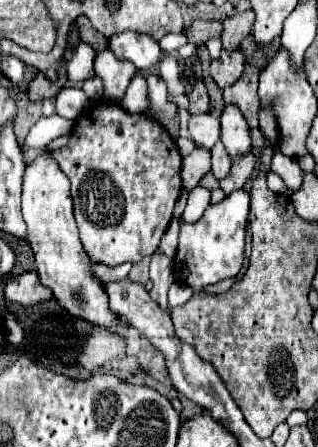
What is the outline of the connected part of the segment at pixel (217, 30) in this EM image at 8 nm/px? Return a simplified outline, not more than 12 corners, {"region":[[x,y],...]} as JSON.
{"region":[[195,19],[185,35],[195,45],[221,37],[221,21]]}

